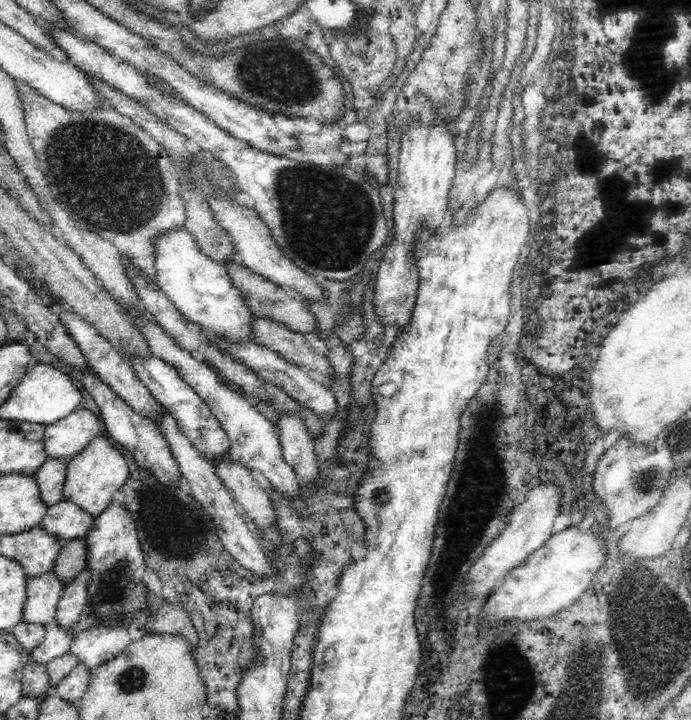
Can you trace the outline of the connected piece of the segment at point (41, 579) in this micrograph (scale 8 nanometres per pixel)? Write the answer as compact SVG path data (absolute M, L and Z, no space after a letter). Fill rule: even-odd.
M51 569L29 578L26 591L25 615L23 622L48 625L55 621L57 604L66 584Z

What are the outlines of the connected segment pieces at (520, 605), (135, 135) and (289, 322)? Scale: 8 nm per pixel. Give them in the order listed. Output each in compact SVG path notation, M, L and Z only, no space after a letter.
M576 526L568 527L564 532L551 536L551 538L541 546L536 552L533 552L520 566L513 568L490 594L490 612L498 612L498 616L518 616L518 621L530 621L534 618L546 618L546 616L555 616L574 604L590 584L592 576L596 570L604 564L604 540L602 536L594 534L592 530L580 532Z
M15 80L18 98L25 112L25 126L30 144L38 159L51 194L68 211L78 228L93 232L112 242L123 261L130 261L137 274L157 282L156 240L164 234L173 234L185 226L186 211L179 194L179 176L174 172L168 151L128 116L114 108L92 105L89 109L72 109L42 96L24 80Z
M228 261L225 264L226 271L230 275L233 284L241 289L241 295L245 299L245 304L253 310L255 316L264 317L283 325L288 329L306 334L312 332L316 326L316 316L312 314L308 305L304 301L298 300L297 297L290 296L283 288L278 288L277 284L271 283L270 280L263 279L262 276L246 268L238 261Z

